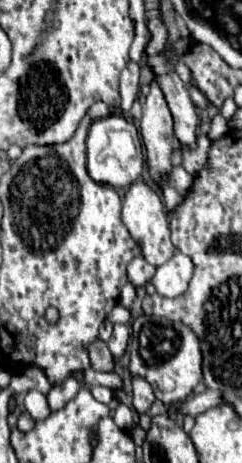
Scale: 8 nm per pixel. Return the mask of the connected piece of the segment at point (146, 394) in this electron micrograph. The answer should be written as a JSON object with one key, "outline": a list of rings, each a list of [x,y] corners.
{"outline":[[[135,378],[133,380],[133,408],[139,414],[145,414],[149,412],[153,402],[155,402],[155,396],[153,396],[151,386],[143,378]]]}

